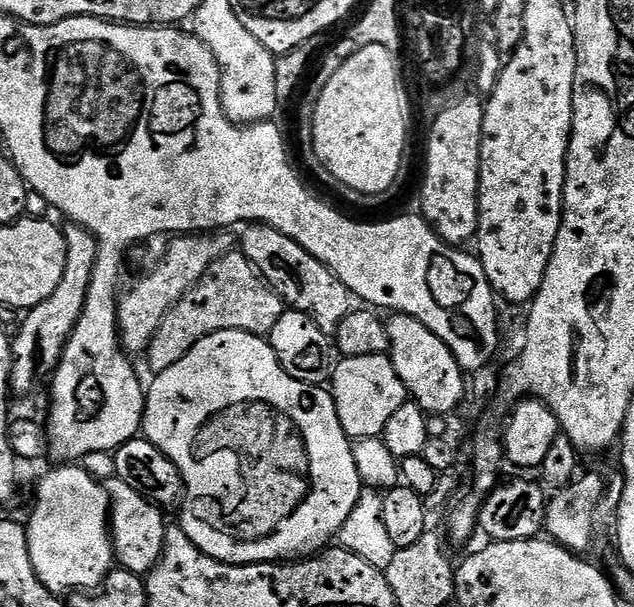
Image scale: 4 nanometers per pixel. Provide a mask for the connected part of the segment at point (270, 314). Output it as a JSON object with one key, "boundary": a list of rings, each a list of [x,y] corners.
{"boundary":[[[228,250],[216,259],[202,279],[186,291],[183,299],[163,318],[147,346],[145,358],[152,372],[158,373],[169,369],[169,365],[177,365],[177,361],[181,361],[181,357],[185,357],[185,353],[197,345],[197,341],[218,331],[237,329],[254,335],[270,336],[273,325],[277,325],[284,310],[282,297],[264,281],[253,264],[244,257],[242,250]]]}

